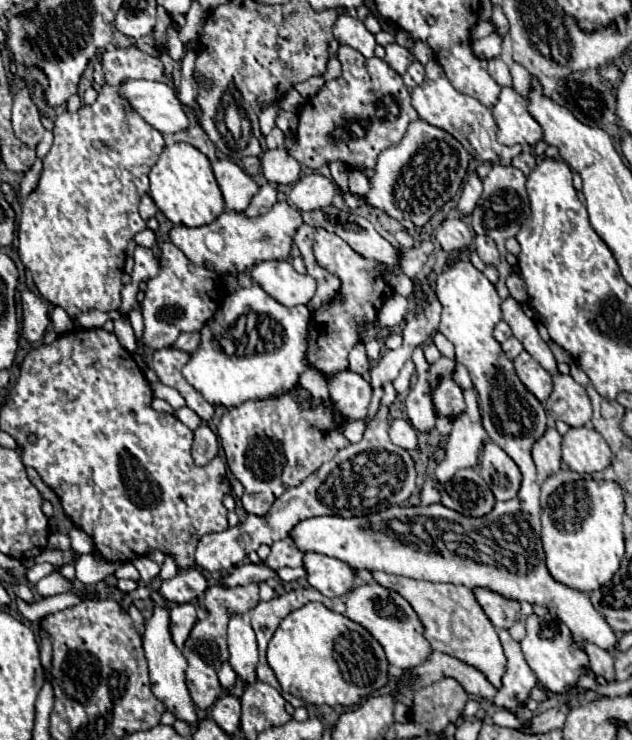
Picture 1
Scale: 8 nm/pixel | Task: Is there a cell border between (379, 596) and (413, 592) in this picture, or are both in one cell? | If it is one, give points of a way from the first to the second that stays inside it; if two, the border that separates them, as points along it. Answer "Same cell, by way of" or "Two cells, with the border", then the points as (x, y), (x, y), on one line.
Two cells, with the border (375, 583), (384, 586), (388, 590), (394, 590), (395, 593), (405, 598), (418, 615), (423, 631)

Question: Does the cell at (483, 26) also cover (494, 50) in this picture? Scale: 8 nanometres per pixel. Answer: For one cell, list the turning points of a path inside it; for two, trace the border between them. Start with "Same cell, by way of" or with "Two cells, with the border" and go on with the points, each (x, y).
Two cells, with the border (472, 41), (486, 38), (496, 30)

